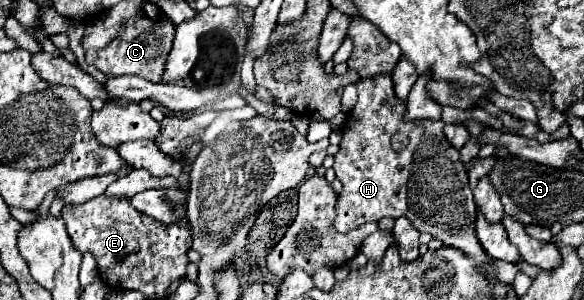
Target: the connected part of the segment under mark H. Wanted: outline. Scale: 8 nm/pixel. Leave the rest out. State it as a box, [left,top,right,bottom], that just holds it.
[333,78,493,270]

